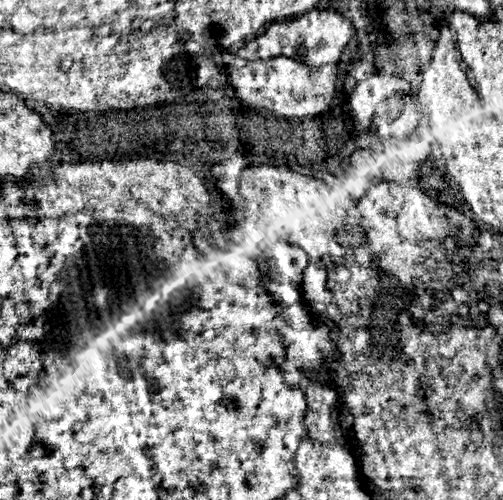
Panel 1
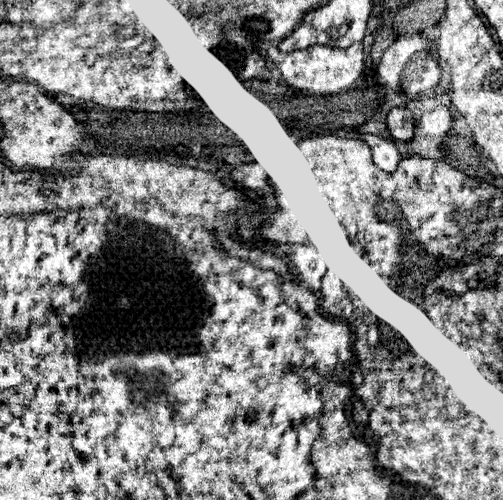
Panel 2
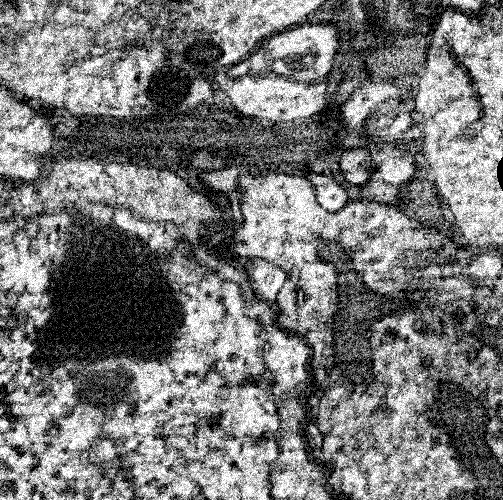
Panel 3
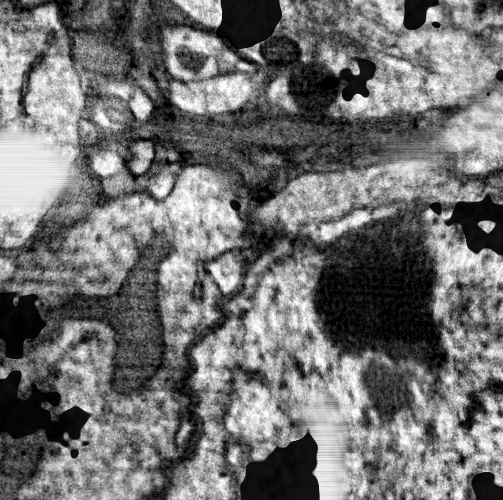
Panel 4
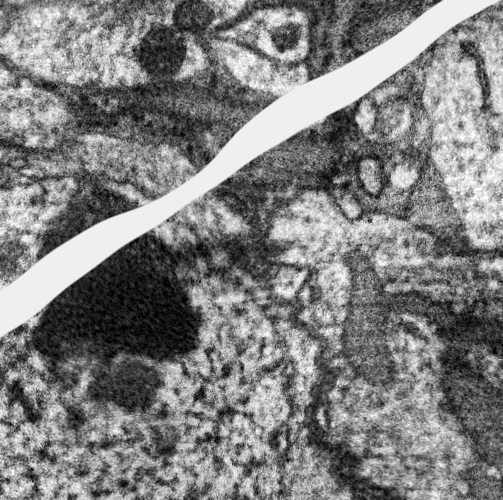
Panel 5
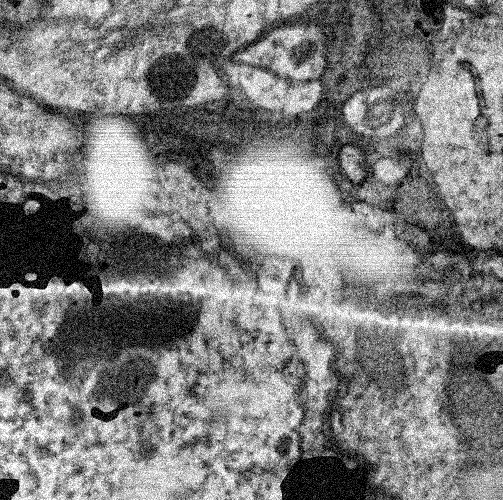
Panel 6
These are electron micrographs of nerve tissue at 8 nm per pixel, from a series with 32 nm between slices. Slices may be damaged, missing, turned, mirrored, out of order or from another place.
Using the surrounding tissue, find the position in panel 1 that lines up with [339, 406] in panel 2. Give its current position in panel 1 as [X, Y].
[325, 411]

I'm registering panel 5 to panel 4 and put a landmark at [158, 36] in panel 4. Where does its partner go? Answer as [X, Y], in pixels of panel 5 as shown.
[321, 14]

